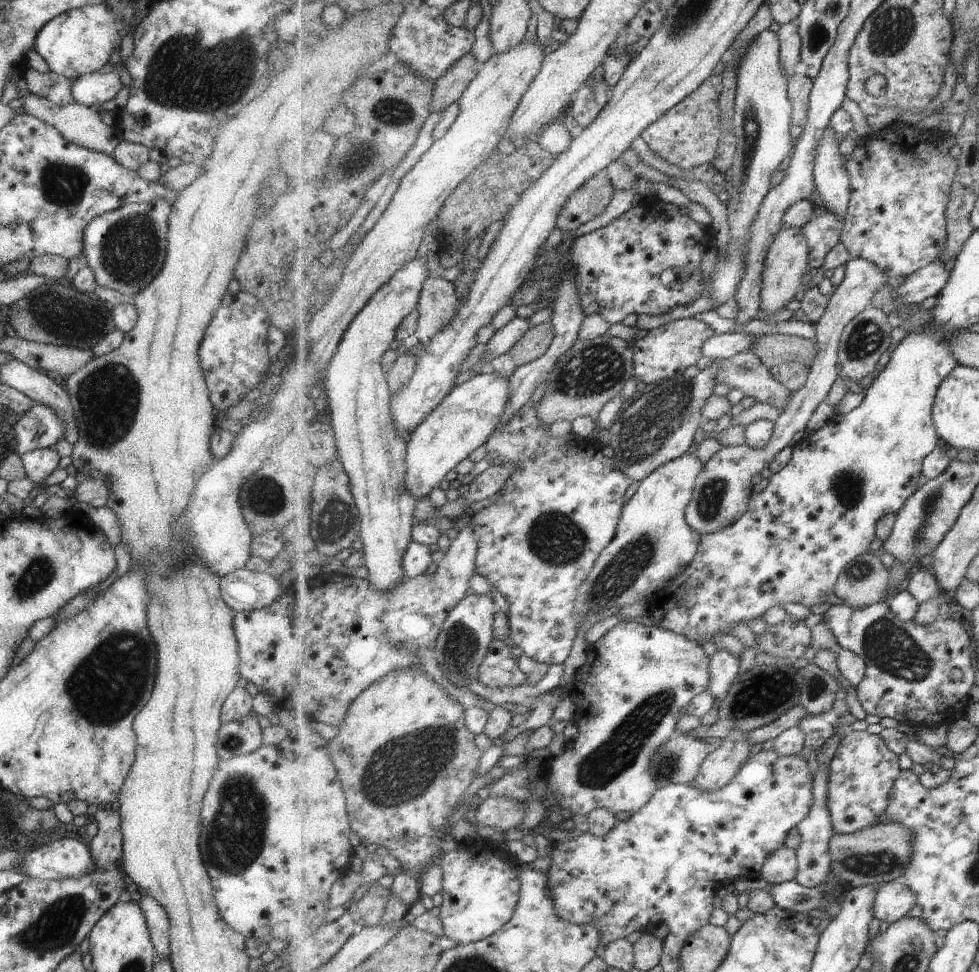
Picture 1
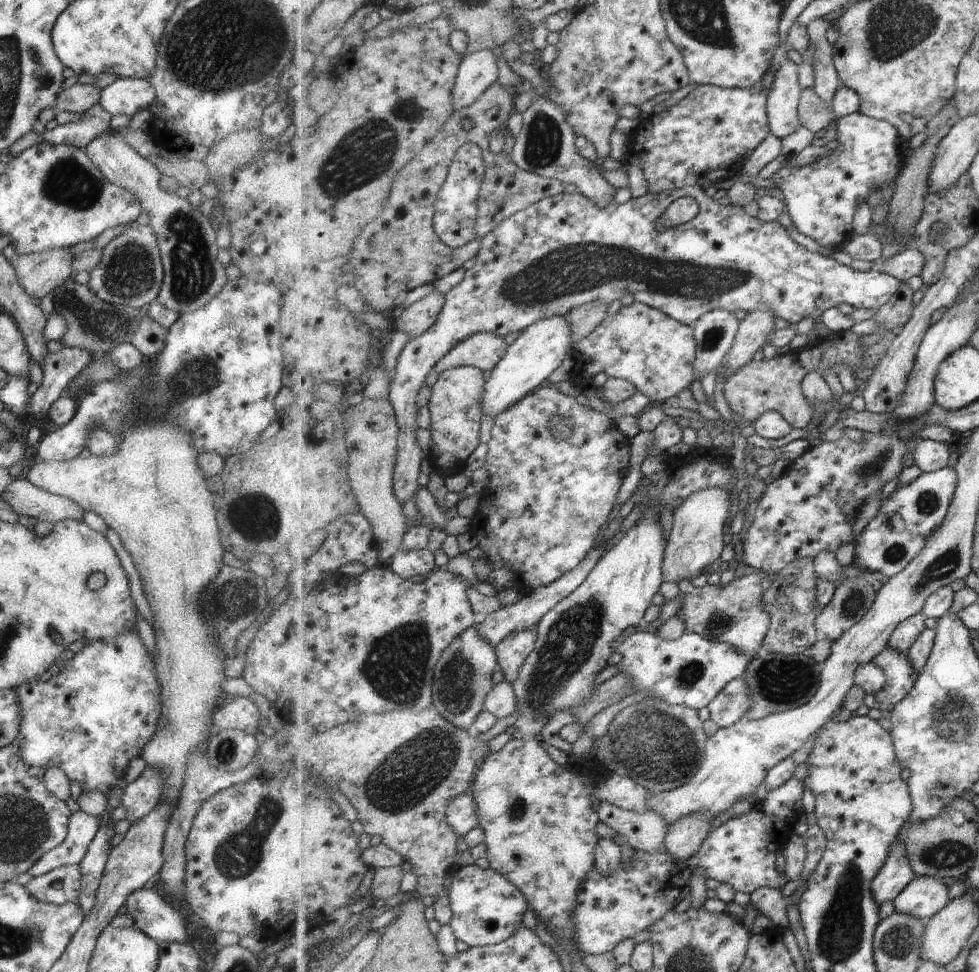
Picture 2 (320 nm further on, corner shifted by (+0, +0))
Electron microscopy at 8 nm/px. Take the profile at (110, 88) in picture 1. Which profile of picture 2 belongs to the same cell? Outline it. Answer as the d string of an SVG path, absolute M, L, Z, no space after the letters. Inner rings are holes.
M121 75L108 86L100 90L98 103L109 114L127 114L132 117L138 110L147 109L155 100L155 91L147 79L123 78Z

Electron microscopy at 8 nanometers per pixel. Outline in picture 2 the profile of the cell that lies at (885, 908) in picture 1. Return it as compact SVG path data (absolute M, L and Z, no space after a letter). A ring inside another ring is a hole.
M917 876L894 900L895 911L925 919L933 918L952 901L950 883L944 879Z

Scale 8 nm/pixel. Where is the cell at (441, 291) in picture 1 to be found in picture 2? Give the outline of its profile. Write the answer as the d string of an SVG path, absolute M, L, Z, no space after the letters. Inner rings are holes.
M477 333L460 342L451 352L439 361L433 371L441 374L455 367L477 367L492 371L507 354L503 337L493 333Z

